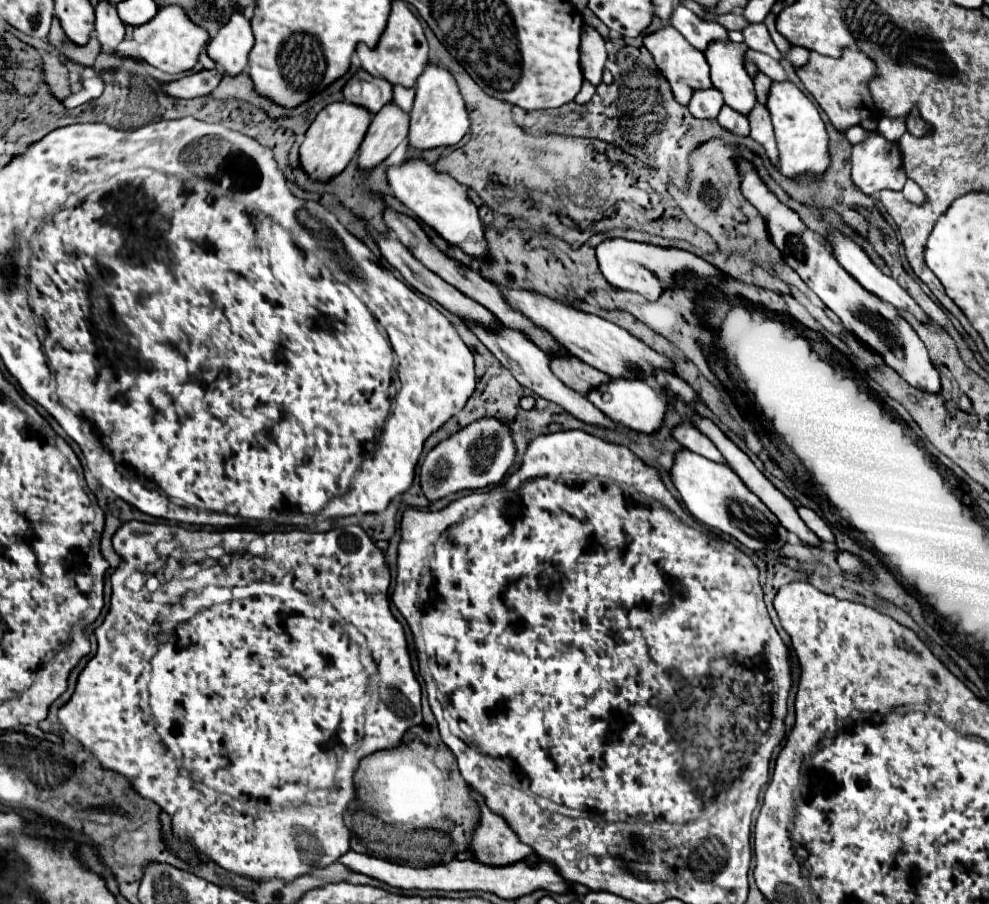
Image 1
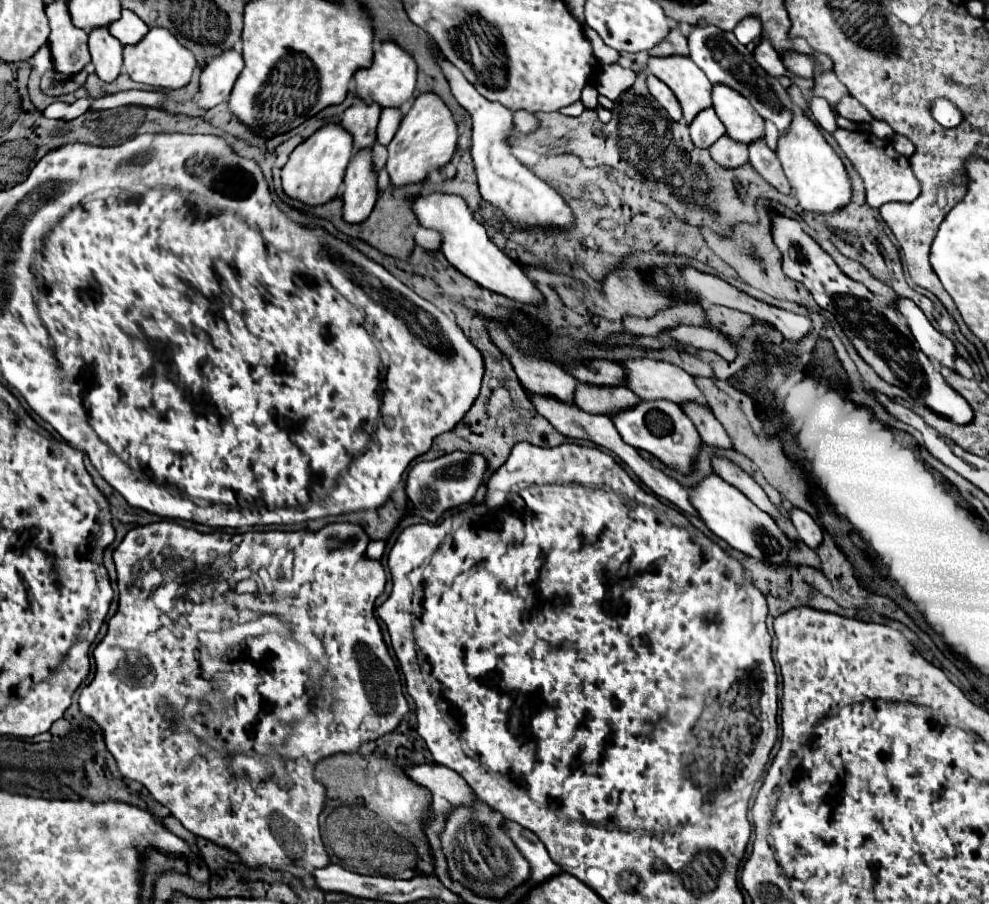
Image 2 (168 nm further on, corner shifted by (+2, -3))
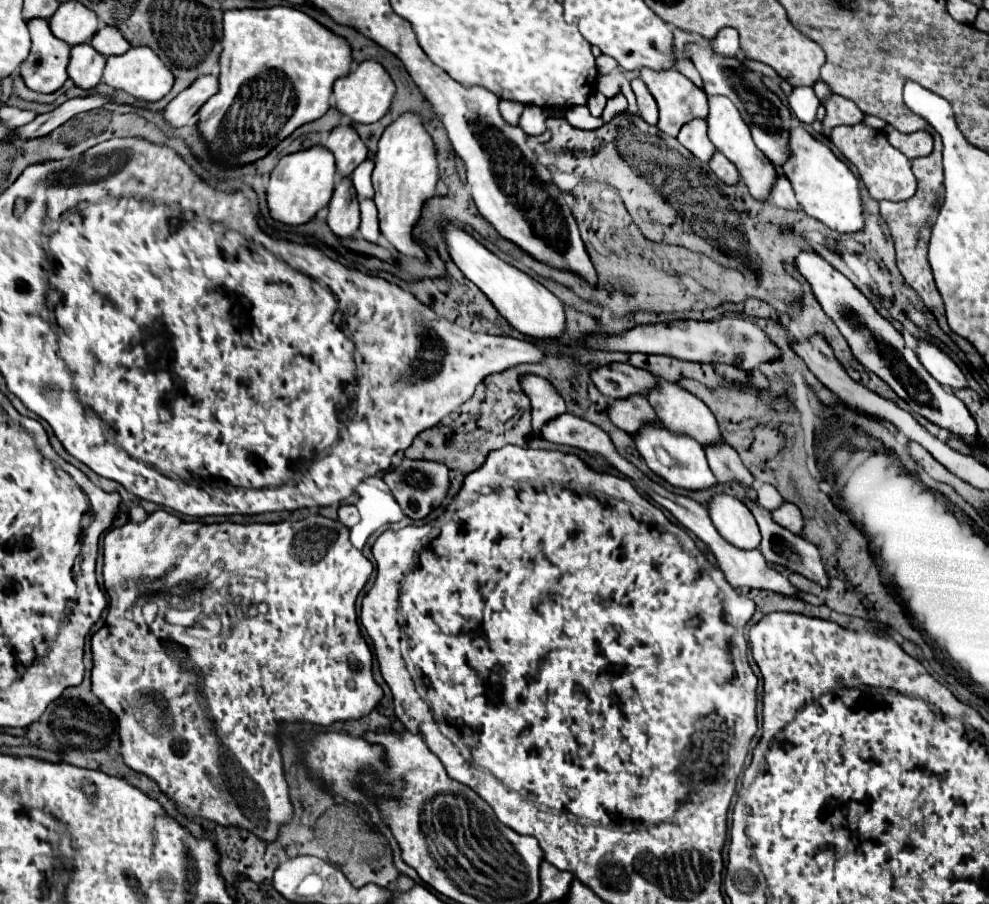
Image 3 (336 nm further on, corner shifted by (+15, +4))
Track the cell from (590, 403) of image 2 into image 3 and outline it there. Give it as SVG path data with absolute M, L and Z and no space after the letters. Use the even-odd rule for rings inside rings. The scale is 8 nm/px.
M642 394L614 400L614 404L608 406L606 414L610 416L612 424L616 424L618 428L622 428L628 434L636 432L644 422L658 420L656 412L650 408L648 400Z

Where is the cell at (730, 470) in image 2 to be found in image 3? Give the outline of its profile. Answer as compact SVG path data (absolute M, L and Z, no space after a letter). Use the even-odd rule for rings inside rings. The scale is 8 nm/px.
M746 500L746 506L750 508L750 512L754 514L758 526L760 526L760 532L762 532L762 542L760 542L760 550L764 554L764 558L768 562L774 562L774 564L782 564L786 568L790 568L792 572L798 572L810 580L816 580L822 584L822 588L826 588L828 584L828 576L824 572L824 566L822 566L822 560L820 560L820 552L816 550L816 546L812 546L810 542L806 542L802 536L798 534L792 534L790 530L784 530L780 524L772 522L770 518L770 510L766 510L758 500Z

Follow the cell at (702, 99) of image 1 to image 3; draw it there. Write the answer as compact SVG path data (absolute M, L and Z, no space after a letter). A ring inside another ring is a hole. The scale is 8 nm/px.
M694 118L694 122L686 122L678 132L678 140L684 148L688 148L702 162L708 162L716 150L706 134L706 120Z

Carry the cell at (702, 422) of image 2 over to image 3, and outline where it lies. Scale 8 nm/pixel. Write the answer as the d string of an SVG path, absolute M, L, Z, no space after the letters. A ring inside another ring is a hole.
M724 442L724 446L704 446L708 464L712 474L716 476L718 482L728 482L728 480L738 480L744 484L752 484L754 478L752 474L744 468L742 460L738 458L736 450Z

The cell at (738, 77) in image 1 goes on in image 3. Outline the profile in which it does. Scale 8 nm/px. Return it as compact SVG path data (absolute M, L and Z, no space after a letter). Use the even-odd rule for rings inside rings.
M710 96L708 106L710 106L710 114L706 118L706 122L708 122L708 138L712 140L716 150L720 150L730 162L736 164L736 168L738 168L744 184L748 186L750 194L754 198L758 198L758 200L768 200L770 186L772 186L772 182L776 178L776 170L770 164L770 160L756 148L756 144L754 144L754 140L750 136L748 124L740 118L740 112L736 110L736 106L724 96Z

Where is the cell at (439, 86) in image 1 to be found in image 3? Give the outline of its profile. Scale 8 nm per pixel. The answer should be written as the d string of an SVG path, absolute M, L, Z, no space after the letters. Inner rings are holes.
M404 112L392 124L386 126L378 140L378 152L374 154L374 202L378 208L380 232L384 238L406 256L424 258L424 248L412 234L412 226L420 216L422 204L434 196L438 182L438 160L432 136L426 132L420 114Z

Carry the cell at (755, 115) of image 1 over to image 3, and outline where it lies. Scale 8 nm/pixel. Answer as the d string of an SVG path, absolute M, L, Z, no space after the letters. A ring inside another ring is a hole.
M776 174L776 180L770 188L770 202L774 202L780 208L786 208L786 210L796 210L798 208L796 200L794 200L794 190L792 190L786 176Z

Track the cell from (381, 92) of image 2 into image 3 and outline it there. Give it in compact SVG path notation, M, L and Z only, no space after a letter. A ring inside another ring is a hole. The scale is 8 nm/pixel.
M376 60L360 62L356 70L334 82L334 104L352 122L370 124L380 120L388 112L394 94L396 94L396 84L392 82L392 78L388 78L388 72Z

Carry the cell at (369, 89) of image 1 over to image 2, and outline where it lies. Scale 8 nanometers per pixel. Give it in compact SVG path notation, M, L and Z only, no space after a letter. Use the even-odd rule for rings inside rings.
M357 99L357 103L351 105L343 113L341 127L351 133L355 149L371 149L373 147L379 115L381 115L381 109L377 109L377 105L365 105L365 103L361 103L361 99Z

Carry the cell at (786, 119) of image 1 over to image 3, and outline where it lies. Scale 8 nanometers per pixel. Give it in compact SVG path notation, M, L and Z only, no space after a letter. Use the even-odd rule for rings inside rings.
M796 126L790 130L788 150L790 150L790 156L784 162L782 170L794 188L798 206L808 216L824 222L828 228L836 232L862 230L864 222L862 222L860 190L858 190L858 180L850 172L850 168L844 162L840 162L824 142L816 140L802 126Z

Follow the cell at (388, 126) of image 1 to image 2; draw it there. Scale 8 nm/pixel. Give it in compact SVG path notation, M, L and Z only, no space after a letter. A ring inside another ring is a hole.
M371 149L355 153L345 173L343 219L345 223L365 221L377 201L377 175L371 163Z

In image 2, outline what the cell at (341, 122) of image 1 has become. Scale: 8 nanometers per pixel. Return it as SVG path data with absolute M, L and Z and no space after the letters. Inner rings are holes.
M325 125L315 135L311 135L307 141L303 141L291 155L287 165L281 171L283 191L305 205L325 205L327 201L337 197L339 185L343 183L345 169L353 155L353 143L349 133L341 129L341 125Z

